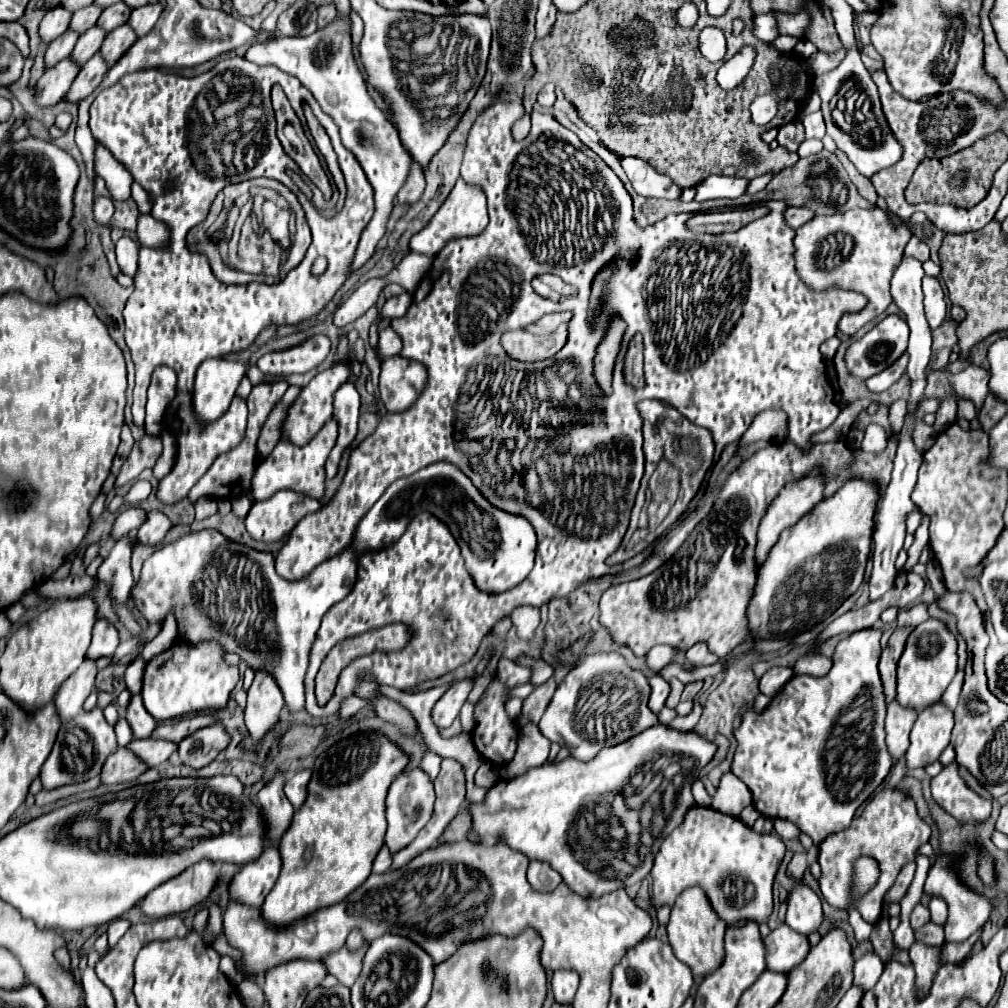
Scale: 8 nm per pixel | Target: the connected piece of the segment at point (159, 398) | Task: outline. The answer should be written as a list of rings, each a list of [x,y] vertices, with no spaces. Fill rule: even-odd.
[[[158,367],[152,375],[146,405],[146,433],[160,435],[162,419],[168,403],[176,397],[176,373],[168,367]]]

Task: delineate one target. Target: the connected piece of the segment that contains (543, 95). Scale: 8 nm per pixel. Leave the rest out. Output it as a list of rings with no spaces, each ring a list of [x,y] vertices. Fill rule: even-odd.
[[[548,83],[548,85],[544,85],[544,87],[540,89],[540,93],[538,93],[538,105],[542,105],[542,107],[552,107],[554,101],[556,101],[554,83]]]

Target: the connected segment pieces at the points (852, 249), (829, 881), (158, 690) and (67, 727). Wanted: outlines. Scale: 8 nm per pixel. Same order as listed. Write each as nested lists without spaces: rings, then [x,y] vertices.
[[[878,207],[876,209],[852,209],[852,211],[836,213],[836,215],[818,215],[810,223],[802,225],[796,231],[796,239],[794,239],[794,245],[796,245],[796,269],[798,269],[798,275],[802,277],[802,281],[806,285],[810,285],[814,291],[818,291],[818,289],[824,291],[830,285],[838,285],[842,289],[860,291],[868,299],[866,309],[862,309],[860,313],[848,313],[838,323],[838,329],[842,333],[854,335],[868,321],[872,321],[874,317],[884,313],[886,307],[892,303],[892,295],[888,291],[890,277],[892,277],[892,273],[899,265],[898,263],[902,255],[904,255],[904,247],[910,241],[910,237],[912,237],[912,231],[906,225],[896,227],[892,223],[892,219]]]
[[[880,789],[870,801],[866,801],[862,815],[854,817],[848,829],[832,833],[820,843],[820,855],[818,863],[822,867],[822,875],[818,879],[820,891],[824,899],[838,910],[846,911],[850,901],[850,885],[854,861],[860,855],[870,855],[878,859],[880,863],[880,881],[874,889],[870,889],[860,901],[858,911],[862,913],[864,921],[870,921],[872,925],[880,919],[884,895],[896,881],[900,867],[915,860],[918,848],[927,843],[931,836],[931,827],[916,813],[913,799],[898,789]]]
[[[176,641],[168,651],[146,663],[142,679],[142,701],[156,721],[174,719],[192,711],[224,709],[232,689],[238,683],[238,667],[224,661],[224,649],[218,641]]]
[[[94,707],[92,711],[78,713],[78,717],[64,721],[60,731],[58,731],[52,753],[48,755],[46,763],[42,765],[42,773],[40,773],[42,787],[44,789],[56,789],[60,785],[82,783],[82,781],[88,781],[88,779],[100,775],[100,769],[102,769],[106,757],[110,753],[114,753],[116,749],[118,749],[118,743],[116,743],[114,729],[106,723],[102,709]]]

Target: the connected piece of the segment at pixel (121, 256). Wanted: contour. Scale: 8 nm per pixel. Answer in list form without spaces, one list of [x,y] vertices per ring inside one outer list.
[[[122,237],[116,243],[116,259],[118,259],[118,265],[120,265],[122,273],[128,273],[128,275],[136,273],[138,249],[136,249],[136,245],[134,245],[134,241],[130,237]]]

